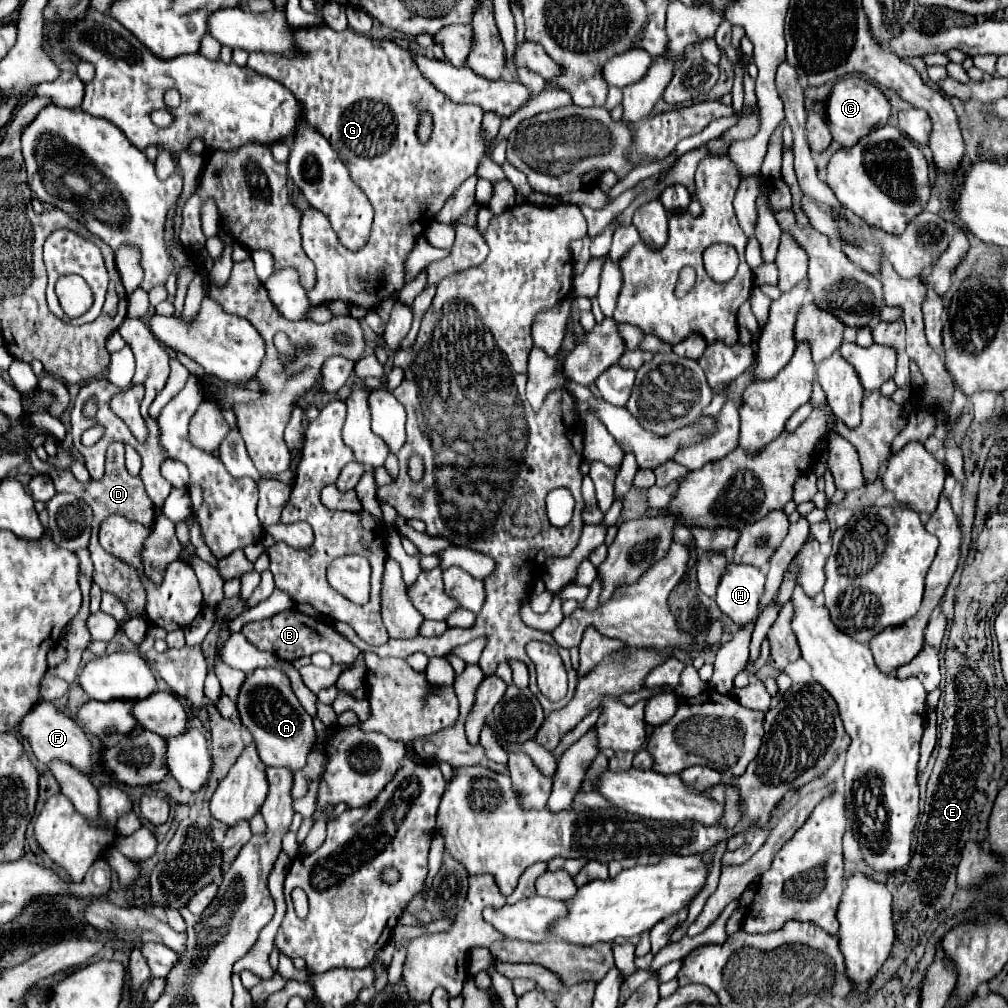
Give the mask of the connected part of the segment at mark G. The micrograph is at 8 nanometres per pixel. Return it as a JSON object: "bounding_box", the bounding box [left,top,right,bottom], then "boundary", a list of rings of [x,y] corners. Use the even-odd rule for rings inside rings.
{"bounding_box":[247,27,483,309],"boundary":[[[331,27],[297,29],[297,33],[293,33],[293,40],[297,47],[303,47],[303,51],[311,51],[307,59],[279,59],[273,55],[249,53],[247,67],[283,83],[287,89],[293,91],[293,95],[303,107],[305,123],[319,129],[327,137],[327,141],[337,149],[339,157],[347,163],[353,181],[367,195],[374,210],[369,241],[359,251],[349,251],[339,243],[337,233],[331,229],[329,219],[321,211],[313,207],[303,211],[303,249],[317,267],[317,285],[313,291],[309,291],[309,299],[311,303],[341,299],[351,305],[375,309],[383,299],[401,291],[405,277],[405,257],[413,249],[415,239],[425,231],[429,223],[429,209],[433,219],[433,215],[441,211],[441,207],[453,195],[453,191],[477,171],[477,163],[483,157],[483,109],[479,109],[477,105],[453,103],[443,93],[439,93],[431,85],[431,81],[427,81],[421,75],[413,53],[409,49],[401,49],[393,41],[371,39],[353,33],[351,29],[337,33]],[[421,113],[433,115],[433,135],[427,141],[427,145],[421,143],[417,137]]]}

